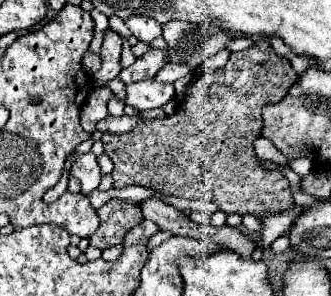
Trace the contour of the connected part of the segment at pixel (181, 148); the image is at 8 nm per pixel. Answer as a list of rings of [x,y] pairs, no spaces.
[[[257,41],[245,51],[231,53],[227,65],[215,69],[211,74],[202,73],[204,79],[199,79],[193,85],[191,97],[179,104],[173,115],[165,115],[161,119],[143,119],[139,121],[139,127],[129,133],[103,133],[101,141],[105,145],[105,153],[115,163],[115,169],[111,173],[113,187],[121,189],[127,185],[141,185],[163,195],[213,201],[227,215],[239,213],[267,217],[289,209],[293,205],[293,197],[287,177],[279,169],[269,171],[261,165],[255,155],[253,141],[259,137],[263,127],[261,109],[269,103],[281,101],[287,95],[289,87],[297,81],[297,73],[291,69],[287,59],[271,51],[271,45],[267,41]]]

